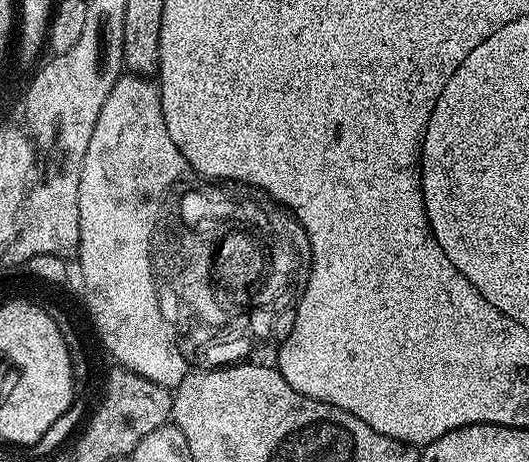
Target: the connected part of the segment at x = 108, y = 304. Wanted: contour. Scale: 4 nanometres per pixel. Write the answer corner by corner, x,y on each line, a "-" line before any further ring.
130,72
124,73
113,84
113,92
109,100
105,100
105,105
101,107
101,116
97,116
97,124
93,128
93,137
89,139
89,149
85,151
85,160
81,168
77,171
79,175
79,252
77,263
79,262
79,278
86,278
85,283
90,289
91,310
94,310
95,321
98,323
99,330
102,330
103,338
106,339
108,346
115,352
118,359
123,359
129,366
134,366
135,370
142,374
147,374
158,382
178,382
185,380
189,373
187,358
183,355
184,348
176,338
167,338
167,327
163,323
163,318
159,318
159,310
155,310
155,294
151,294
151,278
144,274
145,243
147,230
151,230
151,218
155,218
155,201
159,201
159,190
175,178
175,170
179,170
179,157
183,153
173,144
173,139
169,136
169,128
165,128
165,116
161,112
161,100
159,99
159,87
150,77
140,77

